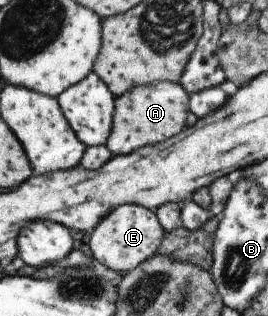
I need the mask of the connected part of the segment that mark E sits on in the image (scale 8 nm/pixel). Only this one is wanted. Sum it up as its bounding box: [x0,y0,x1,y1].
[89,205,164,272]

